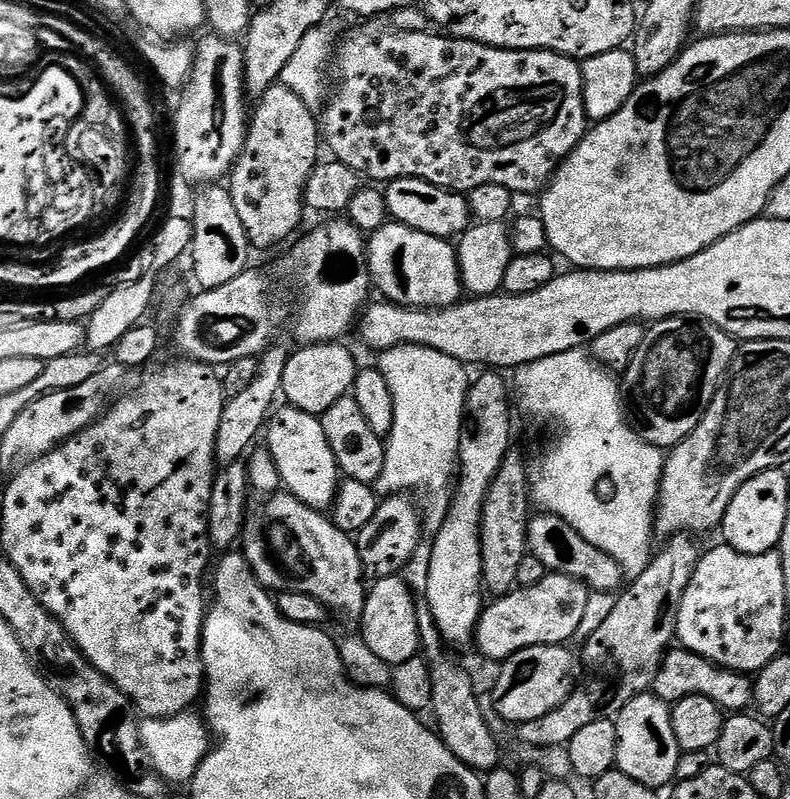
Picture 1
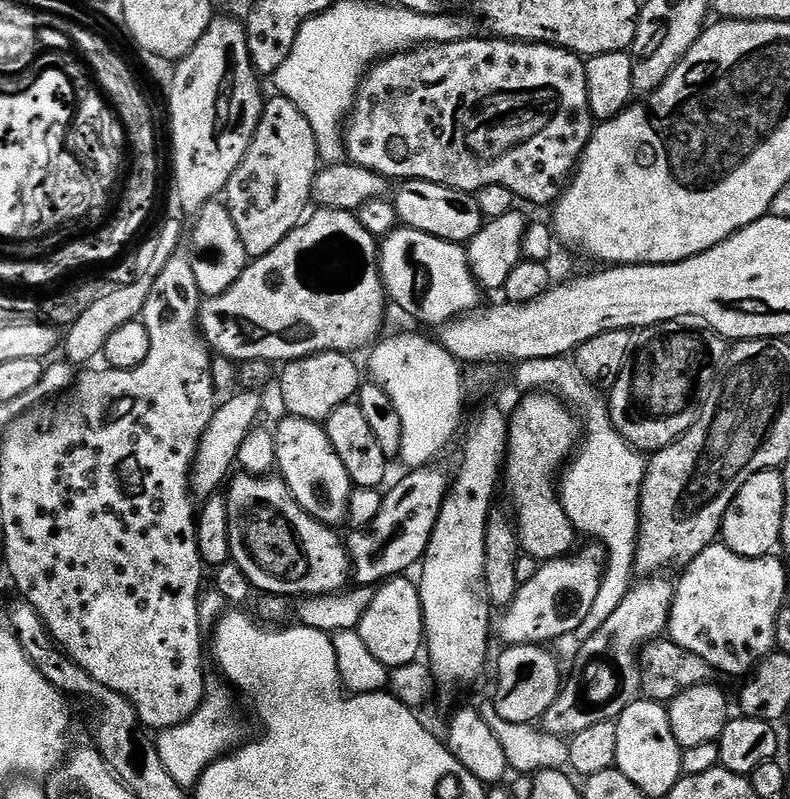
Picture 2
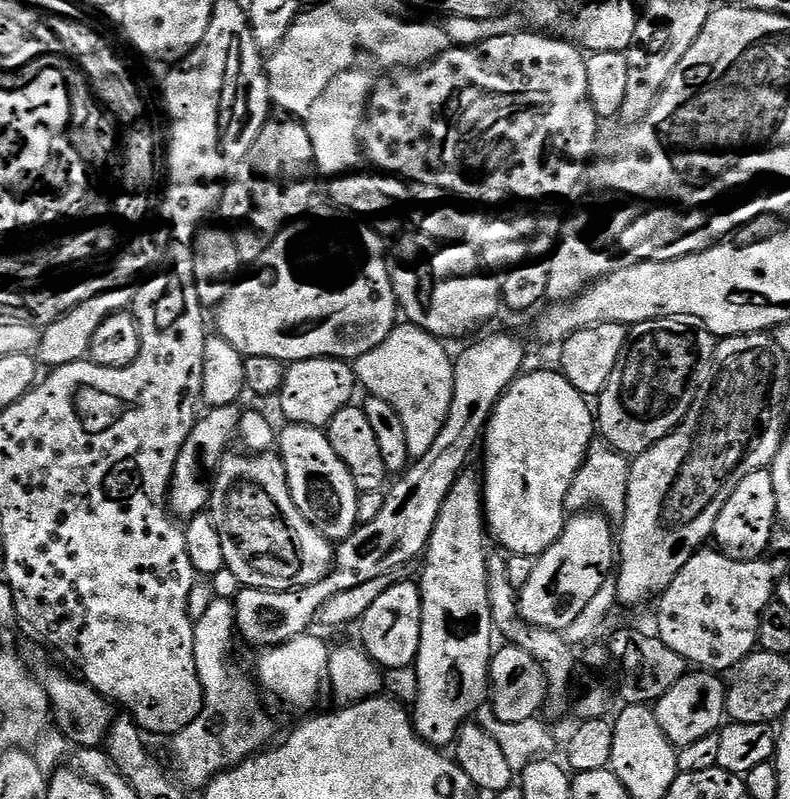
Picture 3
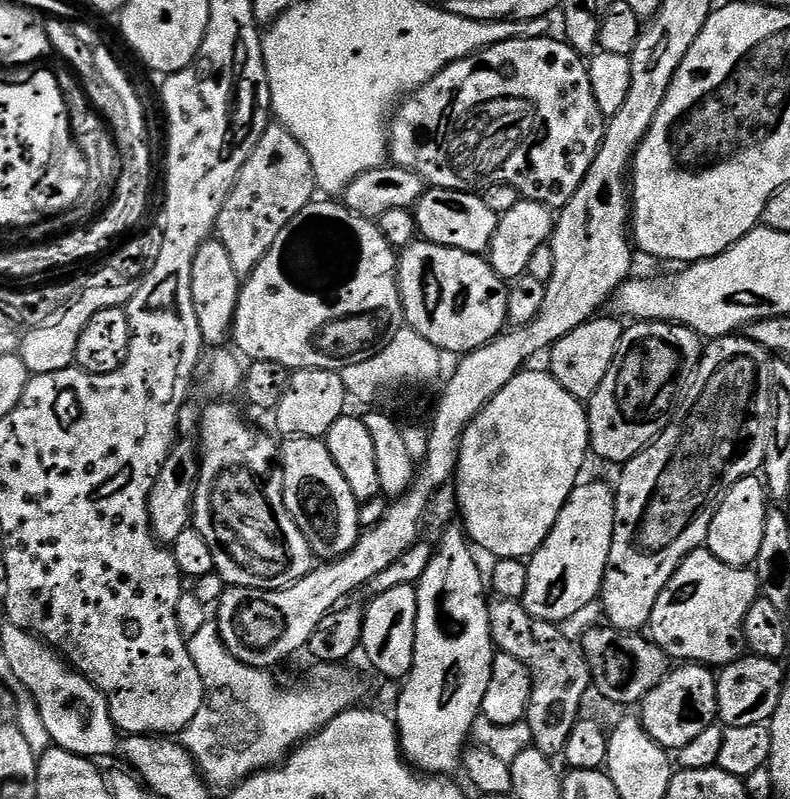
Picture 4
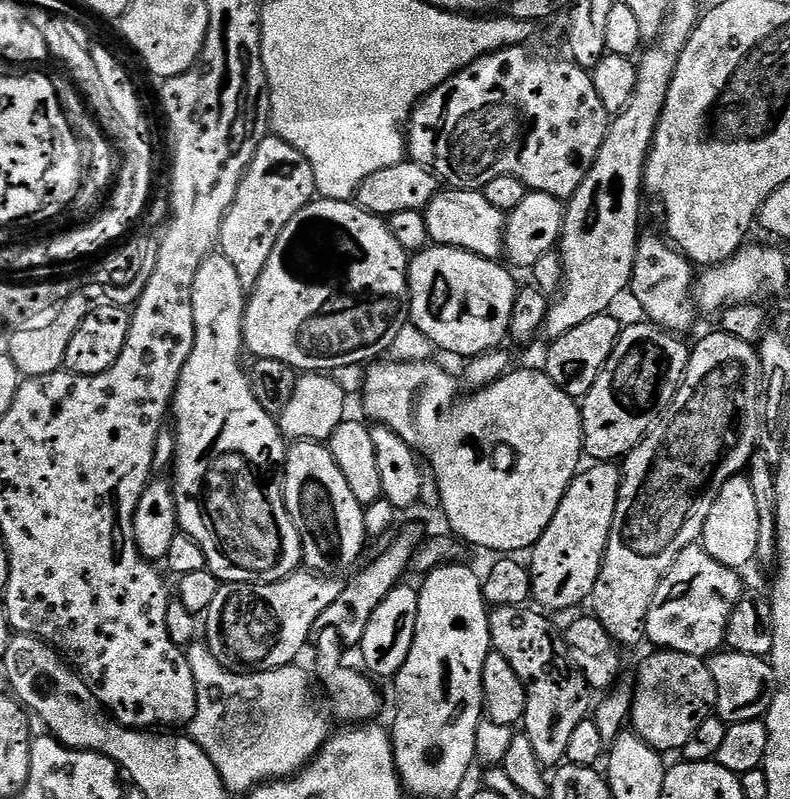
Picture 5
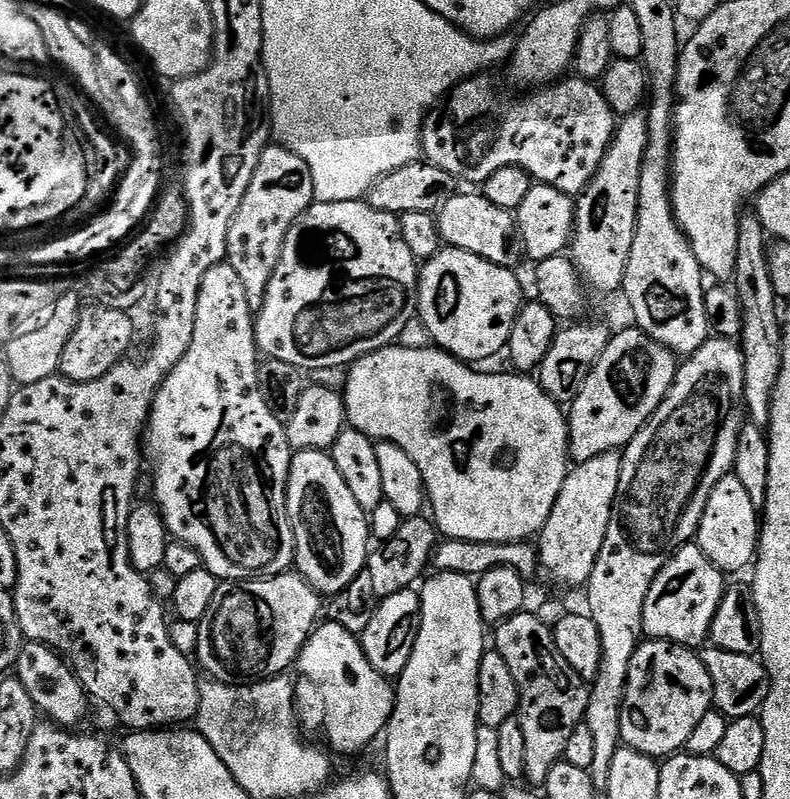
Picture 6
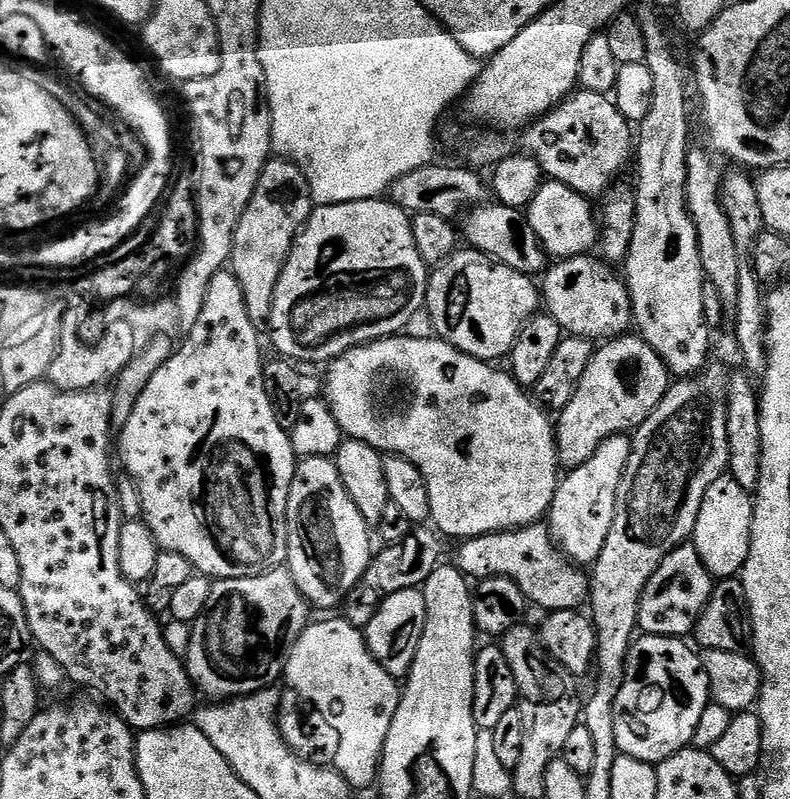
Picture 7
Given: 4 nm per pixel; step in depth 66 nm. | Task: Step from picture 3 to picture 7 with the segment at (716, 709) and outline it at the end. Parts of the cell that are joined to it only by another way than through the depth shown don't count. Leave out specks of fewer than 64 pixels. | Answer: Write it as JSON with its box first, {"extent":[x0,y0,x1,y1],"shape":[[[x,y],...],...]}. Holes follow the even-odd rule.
{"extent":[614,635,710,766],"shape":[[[641,635],[639,638],[633,639],[632,645],[628,647],[628,653],[624,662],[622,684],[618,690],[618,696],[614,698],[614,742],[616,743],[616,750],[619,755],[638,758],[642,762],[658,766],[663,760],[670,758],[673,754],[680,751],[680,749],[691,745],[692,739],[694,738],[694,730],[698,727],[698,718],[702,718],[702,710],[706,710],[706,706],[710,702],[710,682],[706,678],[704,663],[700,660],[700,652],[691,643],[689,644],[683,639],[674,636]]]}

